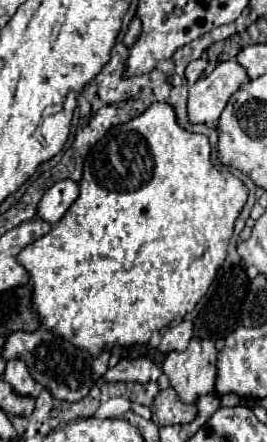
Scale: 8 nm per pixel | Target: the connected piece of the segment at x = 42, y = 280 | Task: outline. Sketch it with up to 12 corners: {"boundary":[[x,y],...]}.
{"boundary":[[153,103],[17,261],[97,357],[193,311],[247,185]]}

